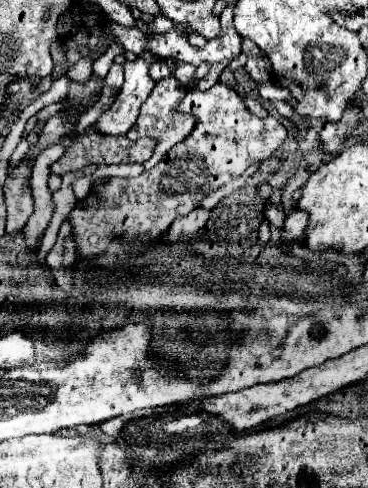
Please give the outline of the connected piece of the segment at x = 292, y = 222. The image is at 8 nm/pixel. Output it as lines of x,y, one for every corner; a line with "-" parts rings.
291,209
291,213
287,215
285,219
285,227
281,231
281,237
287,239
287,241
295,241
295,239
301,239
305,237
305,227
307,227
307,219
309,215
301,209

